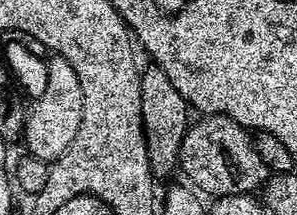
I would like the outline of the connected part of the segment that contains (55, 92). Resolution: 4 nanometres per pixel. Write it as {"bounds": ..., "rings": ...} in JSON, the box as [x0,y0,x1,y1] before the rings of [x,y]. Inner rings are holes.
{"bounds":[23,55,83,161],"rings":[[[53,55],[48,66],[47,89],[32,100],[25,117],[23,144],[28,154],[52,161],[61,157],[71,141],[75,141],[75,133],[79,133],[79,121],[83,121],[83,89],[79,77],[75,77],[75,69],[71,69],[62,55]]]}

